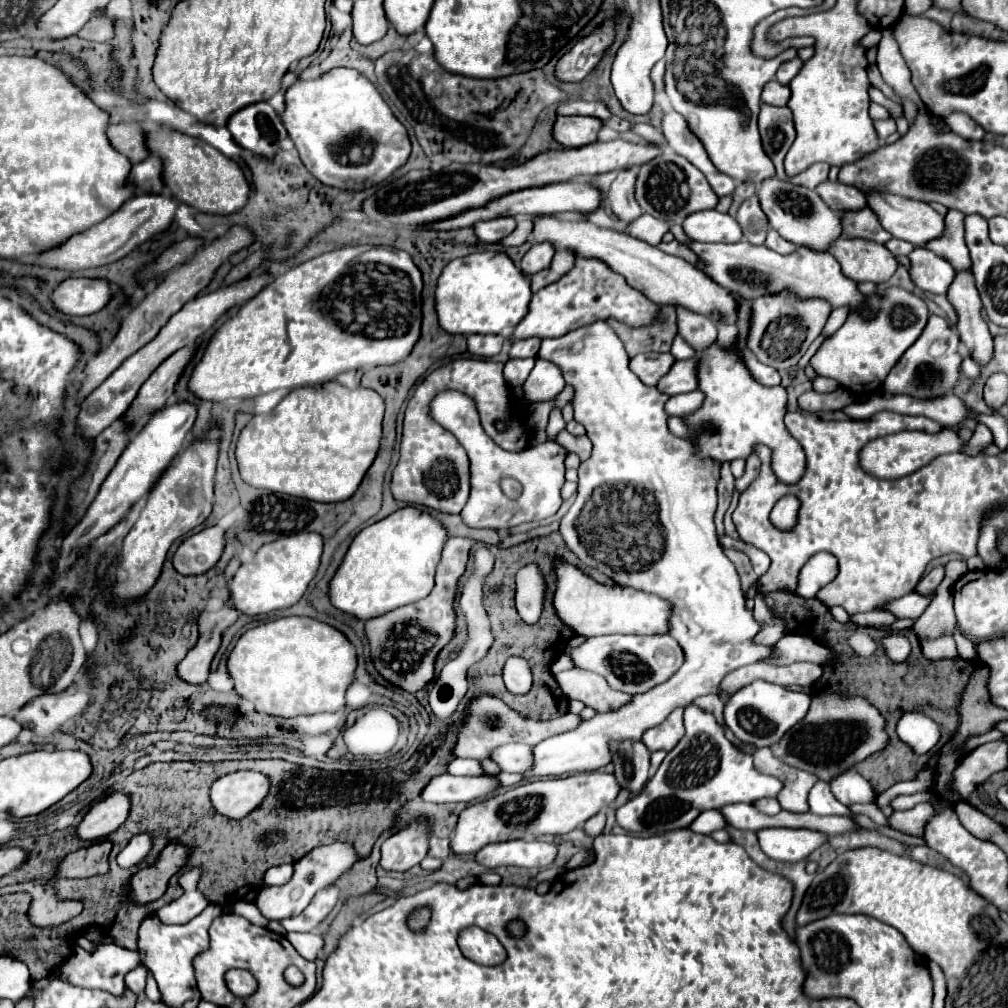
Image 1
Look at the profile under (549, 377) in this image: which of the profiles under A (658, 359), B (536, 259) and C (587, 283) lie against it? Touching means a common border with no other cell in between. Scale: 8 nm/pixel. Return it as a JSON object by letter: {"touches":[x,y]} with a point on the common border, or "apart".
{"A":"apart","B":"apart","C":"apart"}

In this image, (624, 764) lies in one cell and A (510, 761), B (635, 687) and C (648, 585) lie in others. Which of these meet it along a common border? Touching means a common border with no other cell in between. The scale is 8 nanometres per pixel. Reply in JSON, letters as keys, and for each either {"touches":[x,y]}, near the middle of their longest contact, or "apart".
{"A":"apart","B":"apart","C":{"touches":[618,740]}}

